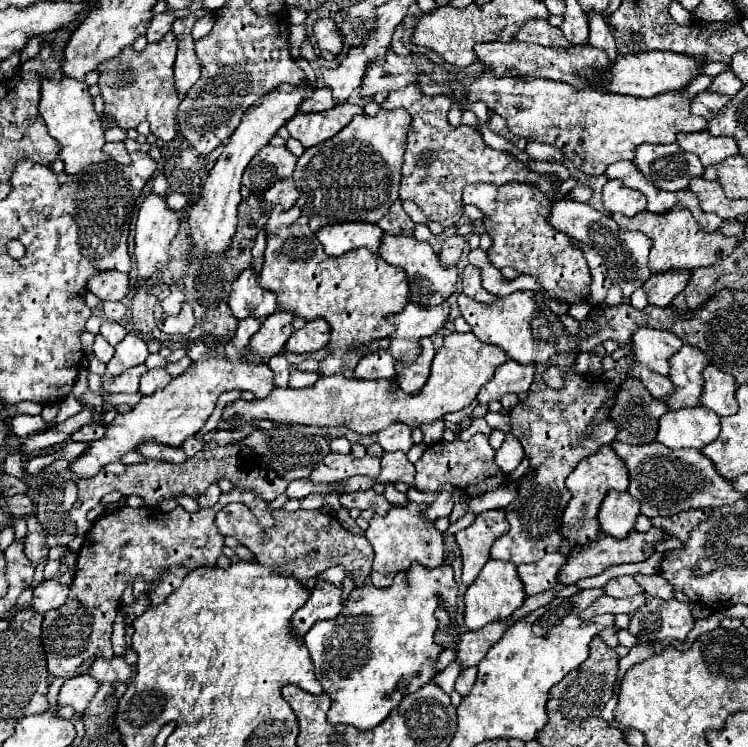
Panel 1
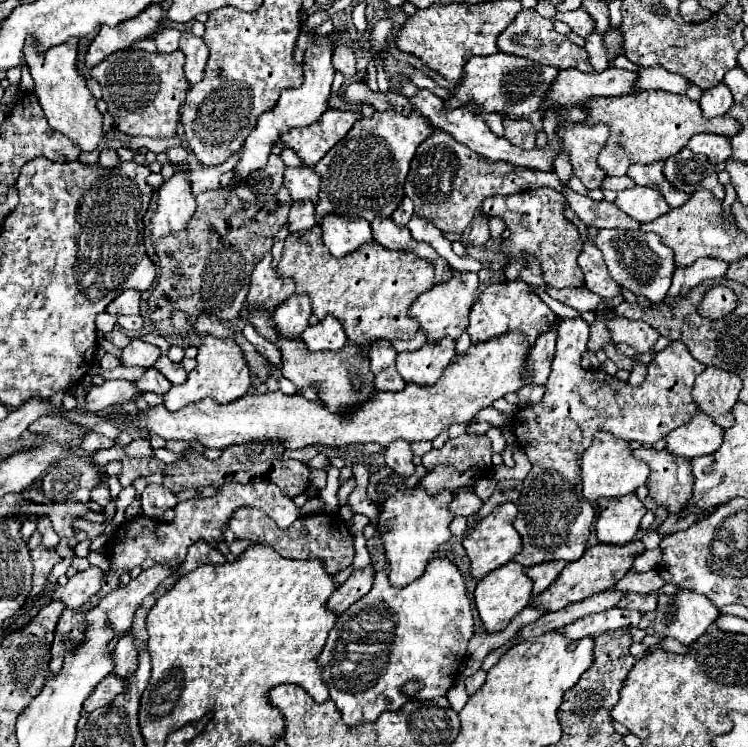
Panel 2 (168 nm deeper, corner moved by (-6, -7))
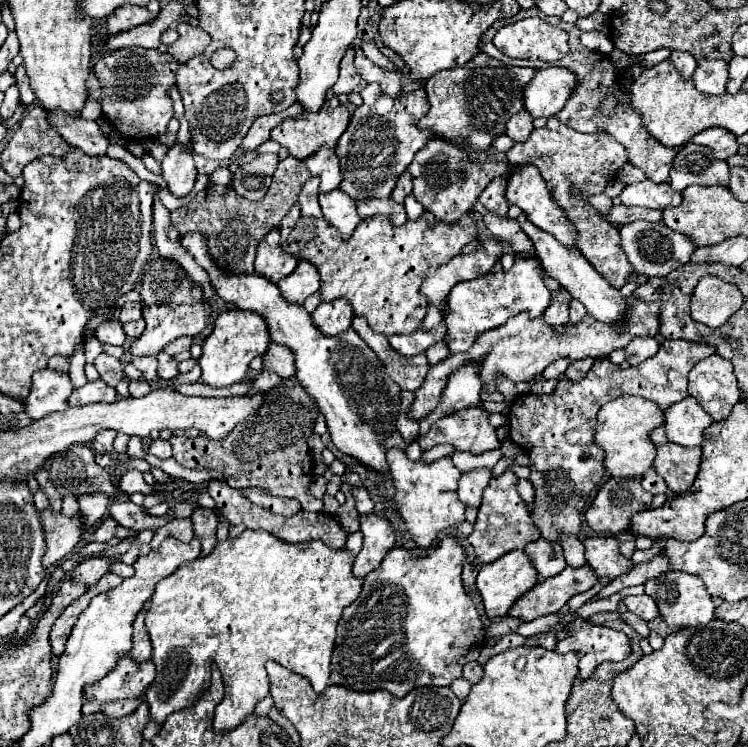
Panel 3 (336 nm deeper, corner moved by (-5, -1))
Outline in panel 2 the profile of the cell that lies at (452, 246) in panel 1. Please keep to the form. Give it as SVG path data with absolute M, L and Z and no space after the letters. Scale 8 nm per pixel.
M473 220L471 232L469 232L469 236L467 236L467 244L469 244L469 246L483 246L487 240L489 240L487 220Z

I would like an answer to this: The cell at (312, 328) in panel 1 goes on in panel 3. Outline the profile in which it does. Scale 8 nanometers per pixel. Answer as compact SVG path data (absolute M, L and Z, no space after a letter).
M336 298L332 302L322 302L314 312L312 320L318 330L326 336L336 336L350 328L354 310L346 298Z

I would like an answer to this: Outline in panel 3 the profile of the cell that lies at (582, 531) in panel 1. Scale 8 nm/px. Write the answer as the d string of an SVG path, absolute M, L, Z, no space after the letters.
M620 396L614 402L602 406L602 410L598 412L596 442L606 452L606 472L610 476L644 476L644 472L652 466L656 456L656 444L650 440L650 434L658 424L664 424L662 408L640 396Z

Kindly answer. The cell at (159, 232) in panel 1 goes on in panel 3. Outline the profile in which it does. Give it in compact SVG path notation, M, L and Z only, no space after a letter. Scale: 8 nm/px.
M174 144L162 160L162 176L168 182L168 188L174 196L186 196L194 188L196 166L192 158L192 150L184 144Z

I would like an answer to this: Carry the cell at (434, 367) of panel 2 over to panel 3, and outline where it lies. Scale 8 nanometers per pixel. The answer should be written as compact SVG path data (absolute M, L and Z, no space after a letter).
M442 322L432 330L416 330L412 334L392 334L388 336L388 342L394 350L398 350L398 354L414 356L426 352L434 342L440 342L444 338L444 332L446 332L446 324Z

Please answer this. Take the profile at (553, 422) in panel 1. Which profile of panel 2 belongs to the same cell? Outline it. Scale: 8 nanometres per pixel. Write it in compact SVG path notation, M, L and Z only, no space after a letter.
M583 318L563 320L559 324L557 352L551 364L551 376L545 384L545 396L539 404L521 408L513 416L513 434L531 462L531 472L517 500L519 514L513 522L523 540L523 550L513 562L525 568L549 560L573 562L583 556L595 510L581 494L579 458L597 432L607 430L623 440L657 444L699 412L691 390L705 366L689 354L683 342L671 342L661 350L647 366L645 382L633 388L601 368L581 368L579 362L587 350L587 338L589 324Z

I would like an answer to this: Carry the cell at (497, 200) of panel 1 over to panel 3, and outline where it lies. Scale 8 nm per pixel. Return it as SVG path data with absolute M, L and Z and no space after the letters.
M516 166L510 180L508 180L508 188L506 188L506 198L510 204L516 204L522 208L522 212L530 218L532 224L536 224L538 228L550 232L558 242L562 242L564 246L574 246L574 226L570 226L566 214L562 214L562 210L558 210L558 204L554 202L554 198L550 198L546 184L542 182L538 168L536 166Z

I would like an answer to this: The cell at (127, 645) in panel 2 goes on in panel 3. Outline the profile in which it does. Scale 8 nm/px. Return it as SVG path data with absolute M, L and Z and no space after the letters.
M146 610L138 612L138 616L134 620L134 646L130 650L130 656L136 662L148 660L152 656L152 642L148 638L148 632L146 632L146 626L144 626L144 616L146 616Z

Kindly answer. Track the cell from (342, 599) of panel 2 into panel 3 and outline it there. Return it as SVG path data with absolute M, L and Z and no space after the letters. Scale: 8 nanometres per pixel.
M376 512L360 516L360 532L364 536L364 546L354 560L354 576L366 578L366 574L376 570L382 558L394 548L396 534L388 518Z

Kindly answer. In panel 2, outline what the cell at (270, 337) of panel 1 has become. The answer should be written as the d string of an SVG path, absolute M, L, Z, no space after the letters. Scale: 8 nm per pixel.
M291 296L287 304L281 304L273 312L275 330L281 338L299 338L303 330L309 326L307 320L311 316L311 302L307 296Z

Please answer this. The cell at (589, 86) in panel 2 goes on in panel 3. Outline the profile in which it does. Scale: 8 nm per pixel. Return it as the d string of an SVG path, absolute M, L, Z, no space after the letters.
M566 68L538 70L524 90L524 110L534 118L550 118L562 110L574 90L574 74Z

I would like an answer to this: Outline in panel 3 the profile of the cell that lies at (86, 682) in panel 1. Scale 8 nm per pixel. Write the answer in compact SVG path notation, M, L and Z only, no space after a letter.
M128 654L118 658L114 670L110 670L102 680L84 688L86 700L124 700L138 698L148 690L156 678L156 668L152 660L136 662Z

